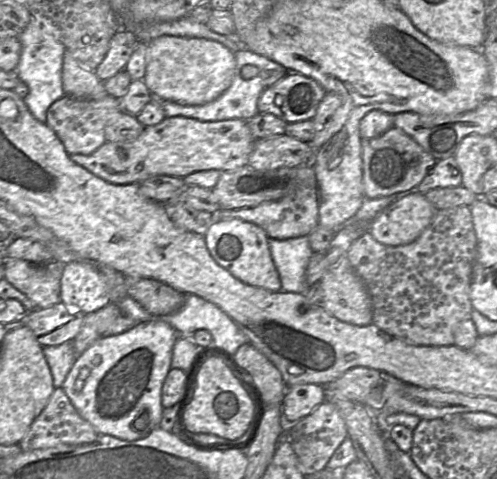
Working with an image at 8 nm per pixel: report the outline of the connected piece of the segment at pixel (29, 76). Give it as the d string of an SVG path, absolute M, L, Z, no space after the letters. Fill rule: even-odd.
M31 17L29 24L18 38L22 49L16 71L20 80L29 88L29 93L23 100L32 115L38 121L45 123L48 108L65 95L62 85L62 67L66 50L64 45L34 17Z

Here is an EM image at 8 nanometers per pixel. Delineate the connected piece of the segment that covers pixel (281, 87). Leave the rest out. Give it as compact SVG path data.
M289 73L262 92L257 109L287 124L311 120L325 95L326 91L312 78Z

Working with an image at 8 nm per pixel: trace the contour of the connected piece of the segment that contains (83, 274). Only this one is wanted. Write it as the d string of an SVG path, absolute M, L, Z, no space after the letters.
M76 261L63 265L60 281L61 302L85 315L111 303L106 281L94 263Z

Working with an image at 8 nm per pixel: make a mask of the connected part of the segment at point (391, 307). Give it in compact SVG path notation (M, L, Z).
M468 206L437 210L422 234L405 245L381 244L365 231L352 243L346 255L370 294L372 324L388 335L416 346L451 346L455 326L471 318L473 307L469 290L477 256L477 238Z

